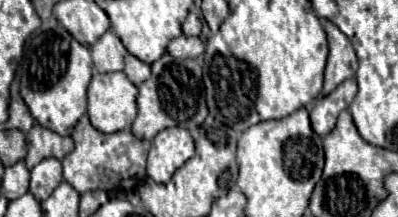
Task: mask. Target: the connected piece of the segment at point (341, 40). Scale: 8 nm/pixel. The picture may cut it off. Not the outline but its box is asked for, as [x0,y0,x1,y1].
[322,18,358,94]

